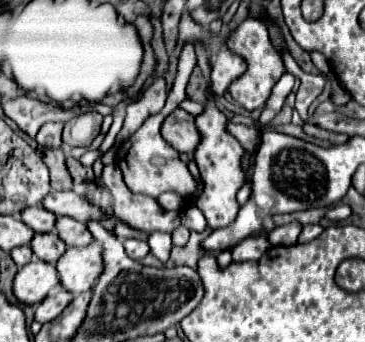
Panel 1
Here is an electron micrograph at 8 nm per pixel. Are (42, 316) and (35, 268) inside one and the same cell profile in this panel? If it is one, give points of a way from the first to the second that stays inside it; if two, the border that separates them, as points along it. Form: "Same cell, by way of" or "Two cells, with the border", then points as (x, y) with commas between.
Two cells, with the border (34, 307), (36, 307), (36, 305), (39, 305), (56, 287), (59, 286)

